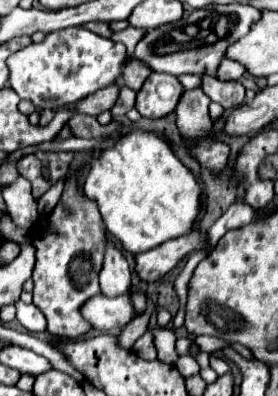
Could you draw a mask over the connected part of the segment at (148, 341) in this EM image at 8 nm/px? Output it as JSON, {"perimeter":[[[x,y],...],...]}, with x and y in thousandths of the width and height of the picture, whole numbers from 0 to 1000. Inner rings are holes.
{"perimeter":[[[525,836],[482,869],[475,886],[529,912],[565,907],[565,886],[550,871],[550,846],[540,836]]]}

